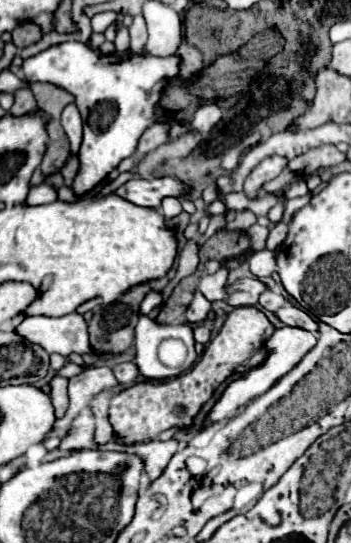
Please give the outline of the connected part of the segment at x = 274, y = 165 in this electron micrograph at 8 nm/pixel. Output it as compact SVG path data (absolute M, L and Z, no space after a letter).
M267 157L259 167L253 169L253 173L245 179L245 189L243 193L249 197L249 199L257 199L257 193L261 191L261 187L275 179L287 165L287 159L283 157Z

